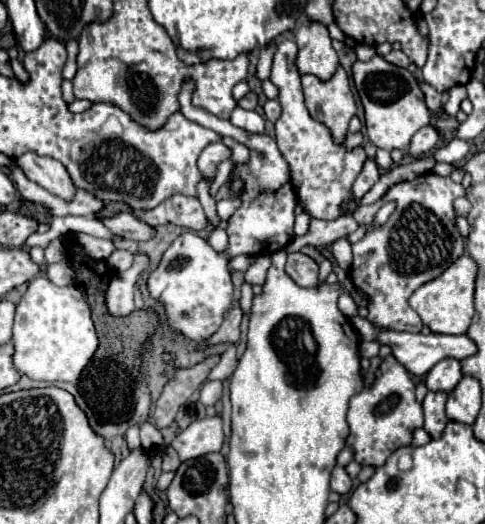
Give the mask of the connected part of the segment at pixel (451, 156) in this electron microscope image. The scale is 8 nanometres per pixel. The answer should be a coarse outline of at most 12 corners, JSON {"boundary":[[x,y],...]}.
{"boundary":[[454,137],[446,147],[430,153],[436,163],[458,165],[468,143]]}

